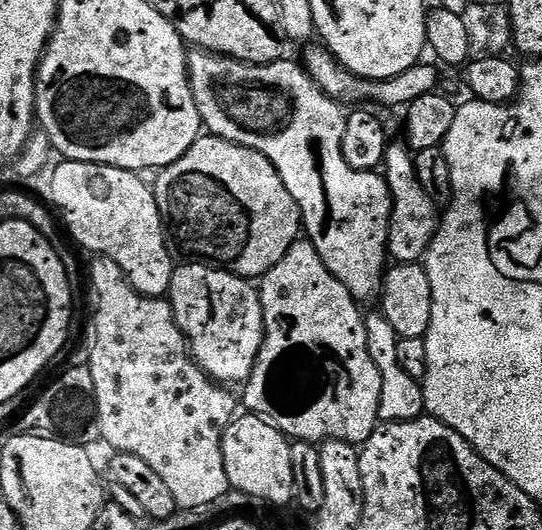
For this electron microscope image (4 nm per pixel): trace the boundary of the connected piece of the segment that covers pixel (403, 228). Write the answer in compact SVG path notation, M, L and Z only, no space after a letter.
M392 146L388 150L385 178L391 190L391 228L387 231L387 249L390 258L395 263L419 263L431 248L435 232L441 226L441 219L434 201L425 193L425 189L421 189L421 181L415 175L412 152L406 146Z

